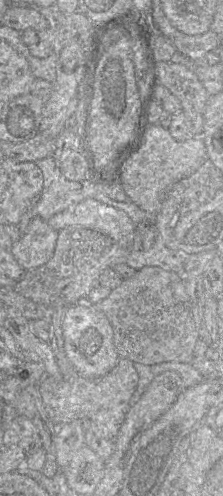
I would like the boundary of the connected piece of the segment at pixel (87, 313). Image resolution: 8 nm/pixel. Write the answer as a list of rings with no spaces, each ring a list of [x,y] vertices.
[[[88,295],[77,304],[68,307],[64,314],[62,329],[64,351],[80,376],[88,379],[99,378],[117,365],[120,357],[114,346],[113,327],[103,312],[92,307]]]

